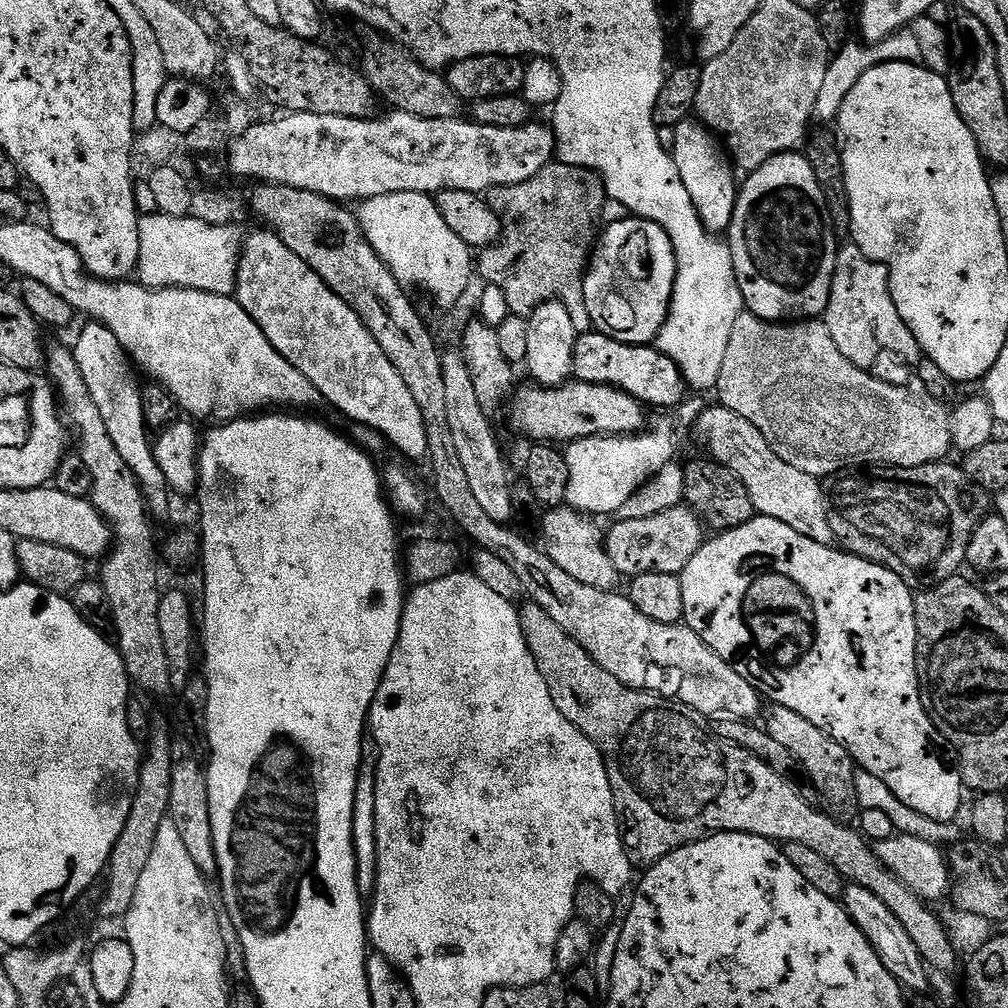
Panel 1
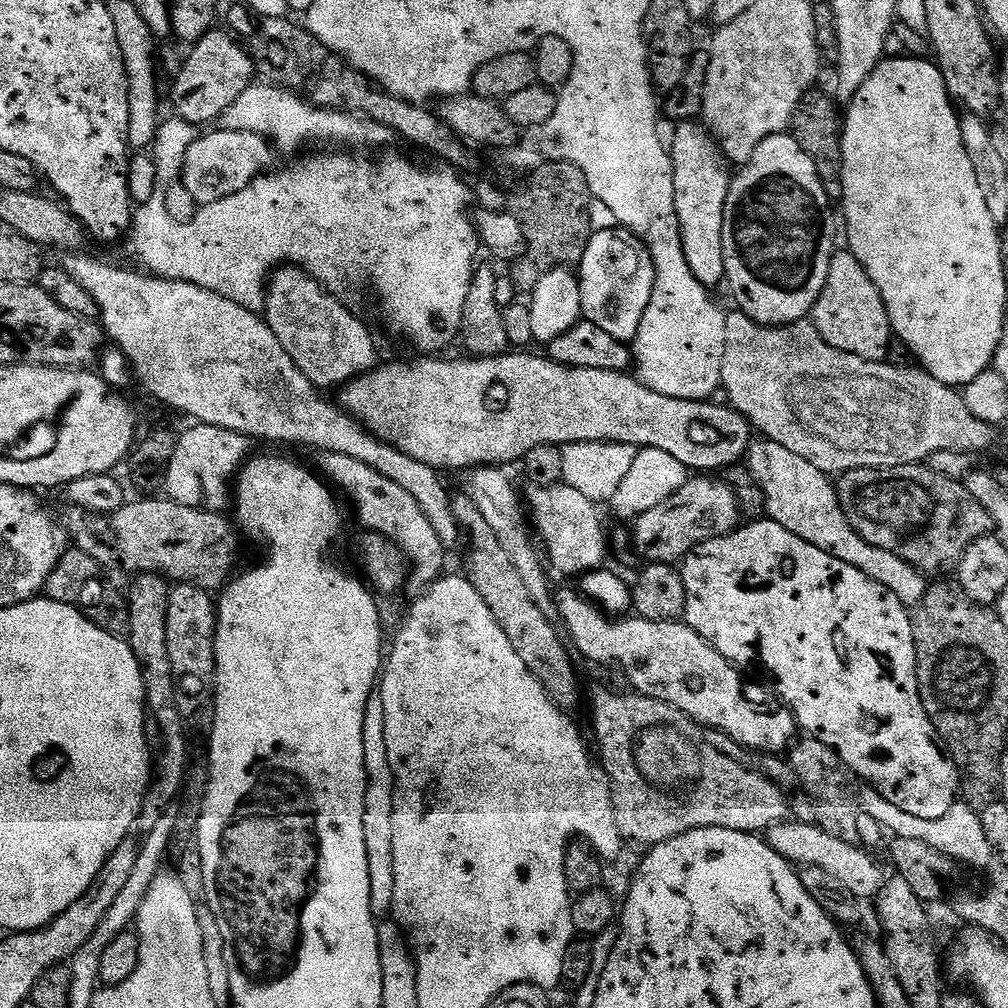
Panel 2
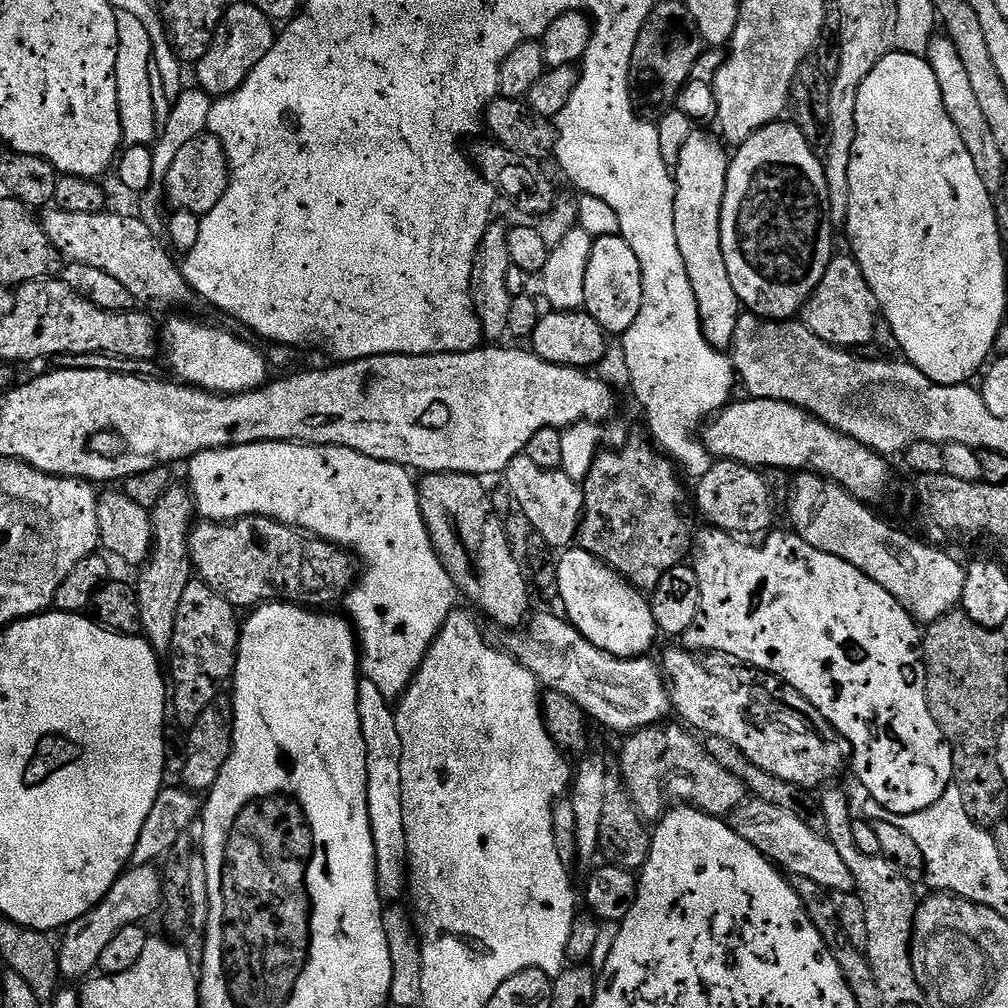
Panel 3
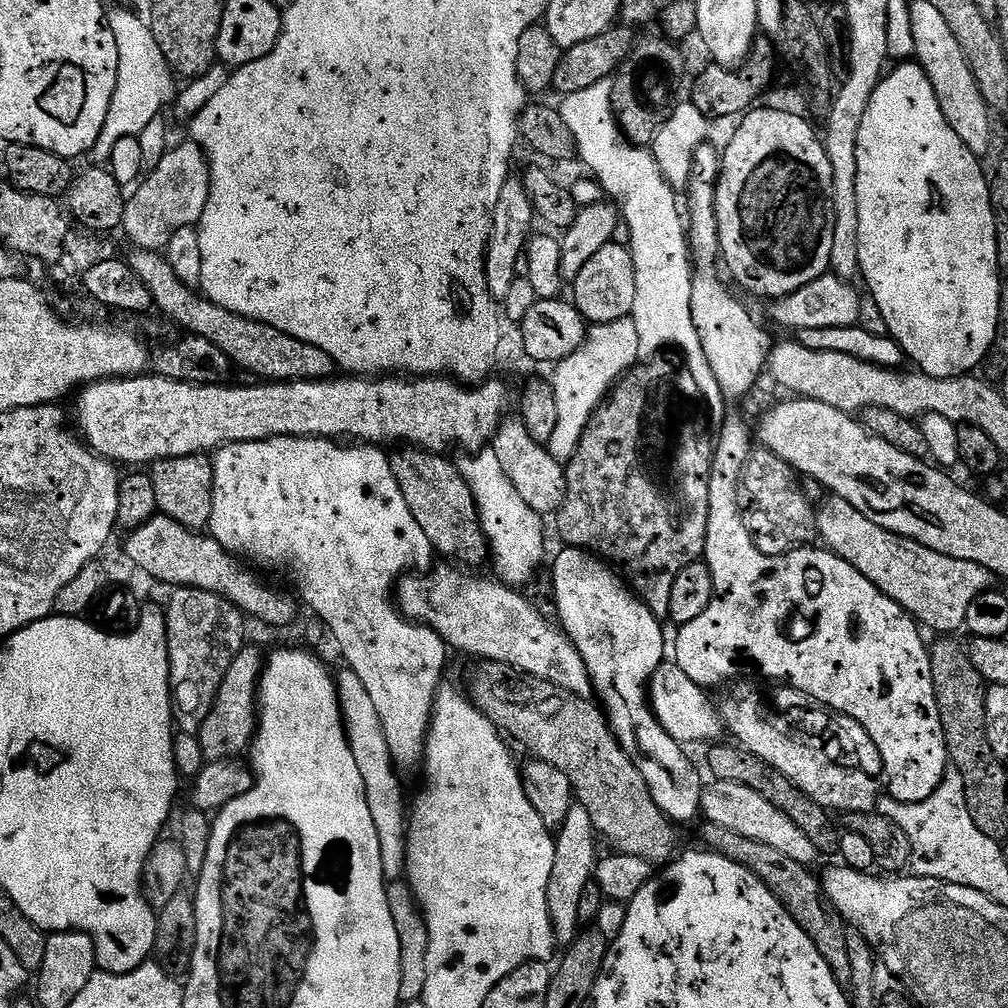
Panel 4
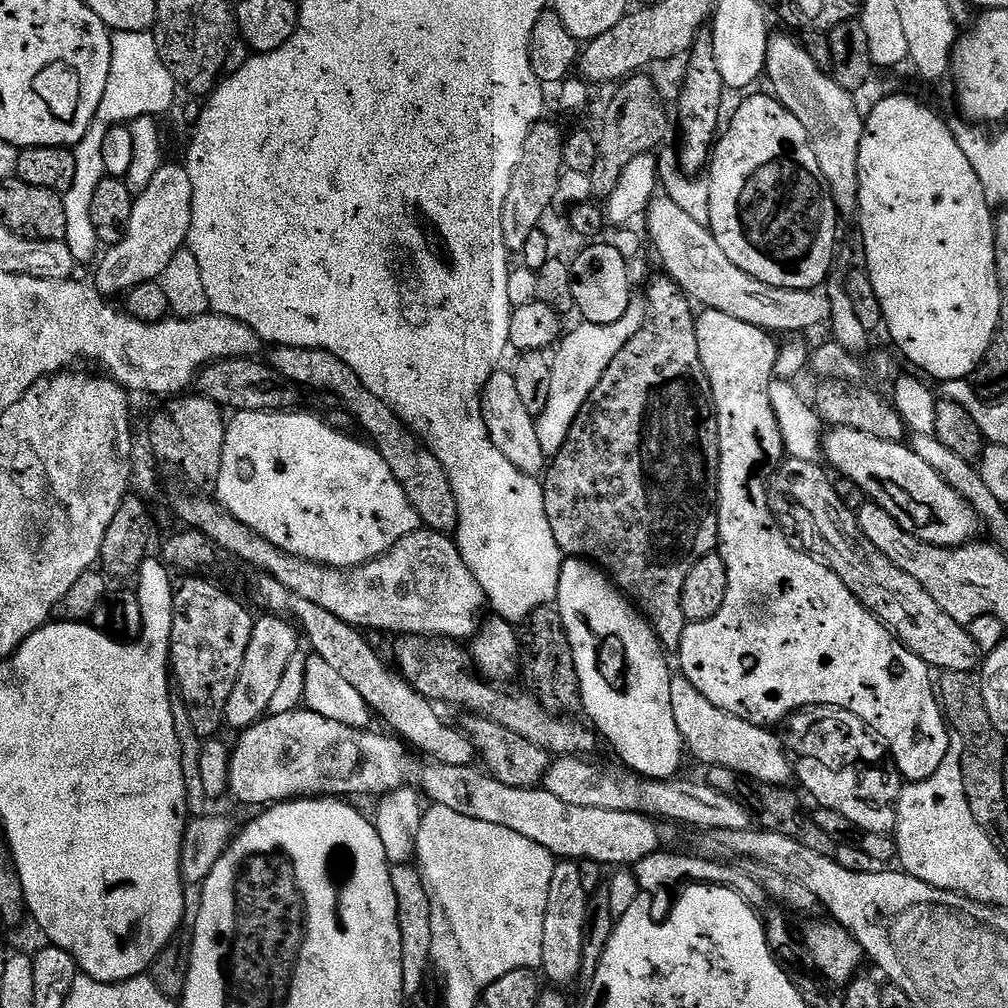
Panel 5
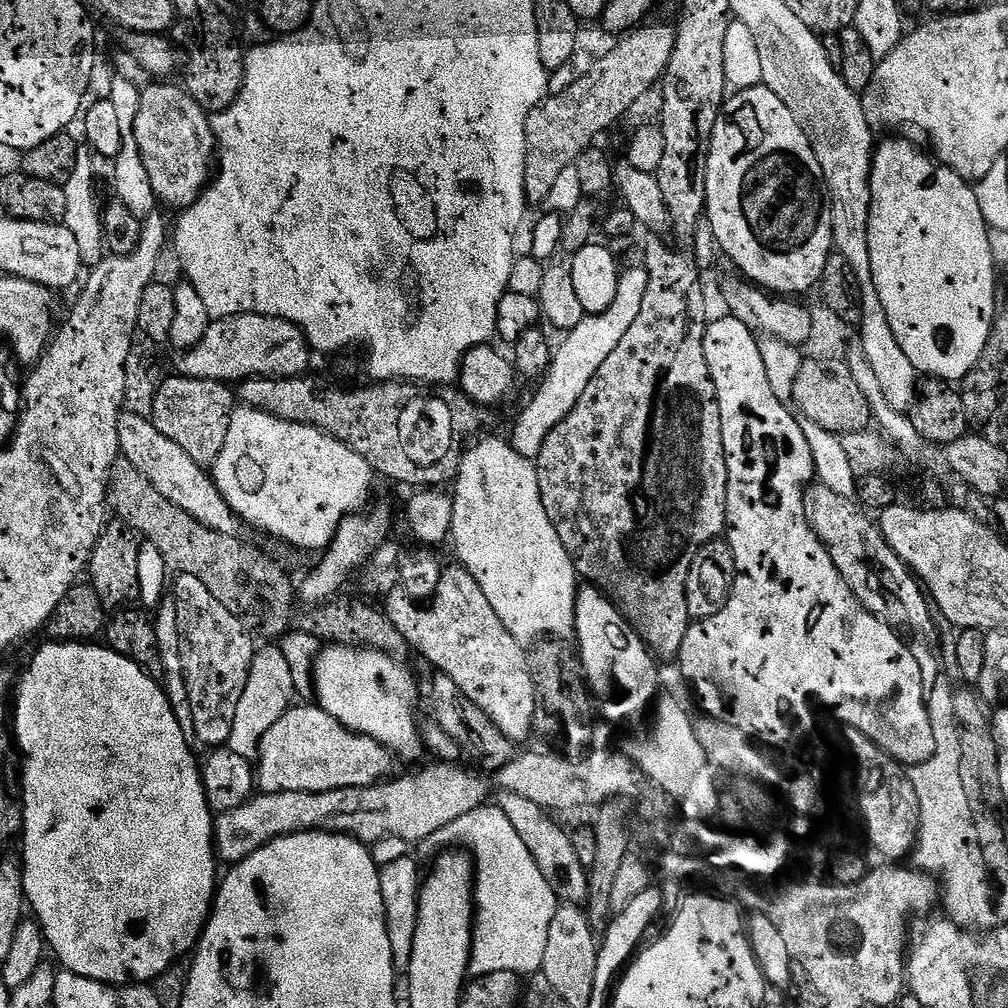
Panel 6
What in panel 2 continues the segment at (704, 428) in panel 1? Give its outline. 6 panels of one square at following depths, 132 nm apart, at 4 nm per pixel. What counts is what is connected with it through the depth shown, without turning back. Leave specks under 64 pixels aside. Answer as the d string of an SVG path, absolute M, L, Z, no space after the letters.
M767 438L757 439L749 448L746 471L758 482L767 515L774 523L810 542L810 546L818 546L818 550L862 570L862 574L878 582L888 592L893 592L905 606L920 605L930 587L924 573L902 558L878 546L870 546L870 542L854 531L840 505L836 484L828 481L831 480L829 473L818 470L818 466L810 466L806 458L790 454L786 446L778 446L778 442Z

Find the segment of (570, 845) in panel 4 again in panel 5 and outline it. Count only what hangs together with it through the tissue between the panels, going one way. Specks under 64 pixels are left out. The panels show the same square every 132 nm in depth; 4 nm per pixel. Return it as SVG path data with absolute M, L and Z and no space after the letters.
M567 858L561 859L550 878L550 898L546 898L546 918L542 922L542 962L540 968L545 977L548 975L556 983L553 985L572 984L580 976L582 930L586 926L586 906L589 895L582 886L579 863Z

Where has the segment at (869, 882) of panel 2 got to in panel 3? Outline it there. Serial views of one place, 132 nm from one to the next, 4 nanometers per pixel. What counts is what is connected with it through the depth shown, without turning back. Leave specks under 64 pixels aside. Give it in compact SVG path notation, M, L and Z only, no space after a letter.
M752 798L731 813L730 823L739 836L746 838L750 846L757 848L785 873L810 878L810 882L829 893L851 892L855 889L856 880L850 874L850 866L842 862L842 854L834 850L827 835L810 830L810 826L806 826L802 818L794 818L790 810L782 810L764 800Z

